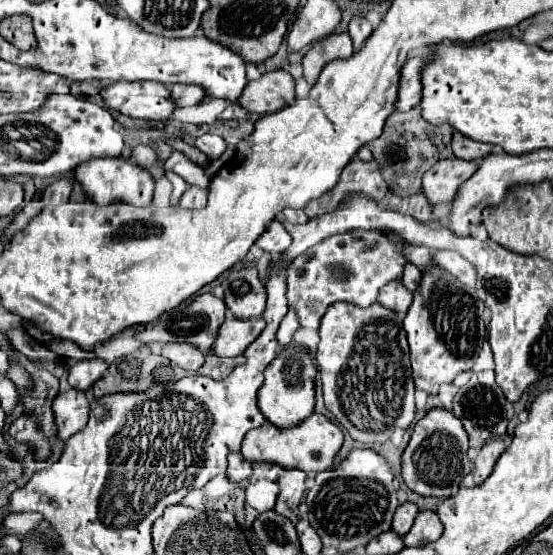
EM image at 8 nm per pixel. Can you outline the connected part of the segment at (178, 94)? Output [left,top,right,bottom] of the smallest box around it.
[171,84,205,106]

